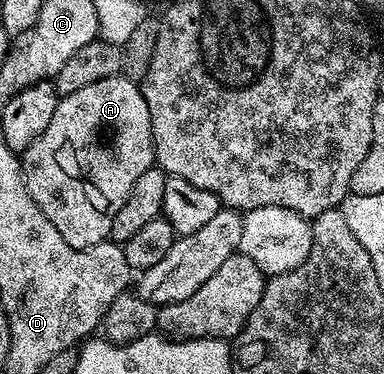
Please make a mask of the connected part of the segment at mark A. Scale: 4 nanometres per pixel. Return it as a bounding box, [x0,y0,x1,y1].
[22,75,156,249]

